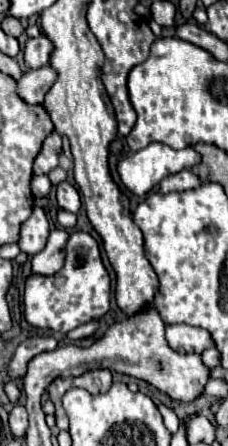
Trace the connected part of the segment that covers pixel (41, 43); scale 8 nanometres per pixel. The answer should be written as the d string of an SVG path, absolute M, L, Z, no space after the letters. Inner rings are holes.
M44 33L36 39L28 39L26 49L24 49L24 59L28 67L38 69L38 67L48 65L50 55L52 55L52 41Z

